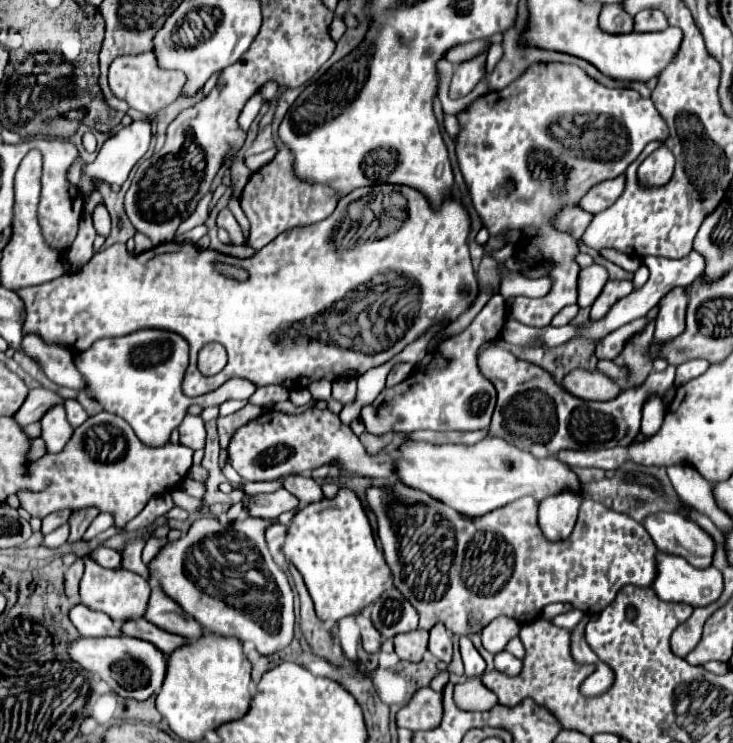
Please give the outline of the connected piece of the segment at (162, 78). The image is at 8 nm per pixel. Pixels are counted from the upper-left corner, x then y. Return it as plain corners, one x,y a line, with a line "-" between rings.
153,52
117,56
109,66
109,88
111,88
111,92
119,100
125,100
129,104
129,108
145,112
147,116
153,116
155,112
169,106
181,94
183,86
185,86
185,72
161,70
161,66
157,66
157,58

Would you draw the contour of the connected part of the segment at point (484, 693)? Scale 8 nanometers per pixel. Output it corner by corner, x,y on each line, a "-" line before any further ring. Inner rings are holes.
467,678
455,686
455,702
461,710
491,710
497,704
497,696
481,686
481,678

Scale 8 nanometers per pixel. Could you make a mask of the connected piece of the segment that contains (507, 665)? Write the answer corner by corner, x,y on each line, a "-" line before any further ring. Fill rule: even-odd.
499,652
495,656
495,670
507,674
507,676
516,676
518,675
523,667
522,660
516,658
509,652

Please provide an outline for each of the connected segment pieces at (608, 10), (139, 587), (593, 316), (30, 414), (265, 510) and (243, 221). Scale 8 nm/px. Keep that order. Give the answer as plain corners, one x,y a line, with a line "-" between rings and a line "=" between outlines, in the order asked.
607,4
599,14
599,28
611,34
627,34
633,30
633,18
619,4
=
85,554
83,560
85,560
85,574
81,578
81,590
79,590
81,604
85,604
91,610
105,612
115,622
125,622
145,616
149,592
151,592
147,580
143,580
139,574
133,574
129,570
107,570
97,562
93,562
91,554
=
611,280
605,284
601,296
595,300
595,304
591,306
591,314
589,314
589,320
595,322
595,320
601,320
605,318
605,312
611,310
611,306
621,300
623,296
627,296
629,292
633,290
633,284
629,280
=
37,388
37,390
31,390
27,400
23,402
21,410
17,410
17,414
13,416
15,422
23,428
31,422
39,422
39,418
55,404
63,404
63,398
57,396
55,392
51,390
45,390
45,388
=
285,488
271,494
247,494
247,514
255,518
275,520
283,512
295,510
297,506
297,498
293,498
293,494
289,494
=
231,194
231,198
229,198
229,210
235,214
237,222
241,224
241,228
245,230
245,236
247,236
247,232
249,232
249,222
247,222
247,218
245,218
241,206
239,206
239,198
237,198
235,194

